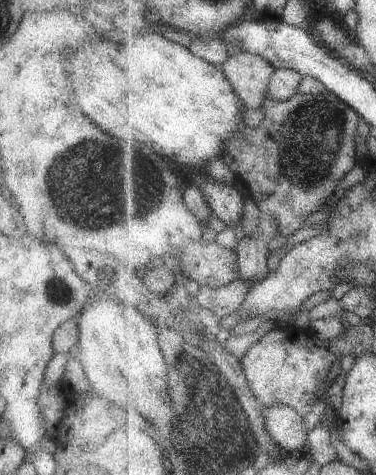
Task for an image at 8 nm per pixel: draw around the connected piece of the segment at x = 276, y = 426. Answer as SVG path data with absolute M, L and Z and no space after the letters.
M288 405L267 407L263 420L273 438L293 457L309 451L310 430L304 424L304 416Z

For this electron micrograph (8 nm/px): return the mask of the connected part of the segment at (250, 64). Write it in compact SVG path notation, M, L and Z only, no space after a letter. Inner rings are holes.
M242 52L231 55L222 66L241 95L246 109L262 108L269 97L270 81L277 68L263 56Z

